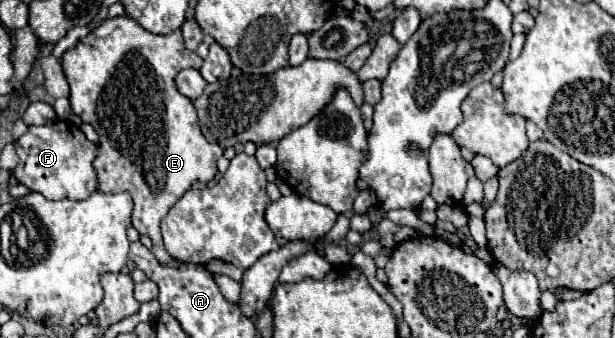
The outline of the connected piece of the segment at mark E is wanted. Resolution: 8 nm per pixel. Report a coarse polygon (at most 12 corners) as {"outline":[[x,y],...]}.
{"outline":[[107,18],[63,54],[99,190],[153,240],[219,144],[175,86],[179,28]]}

